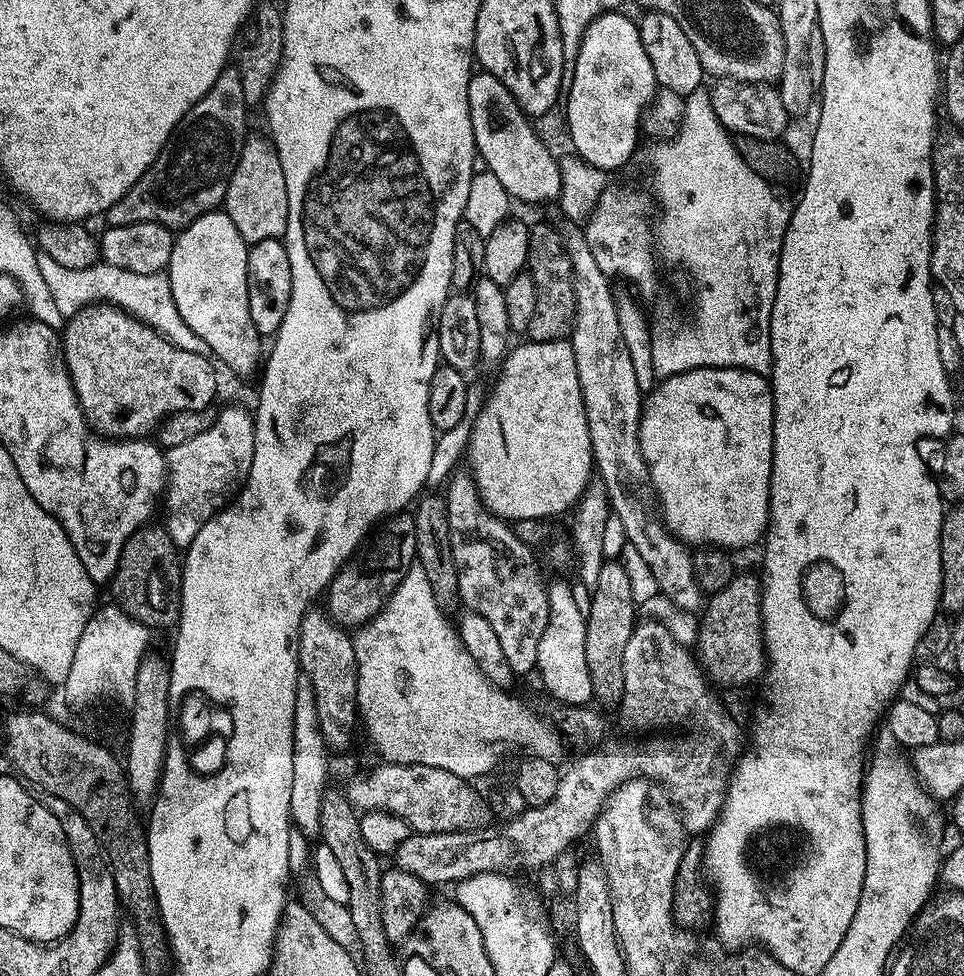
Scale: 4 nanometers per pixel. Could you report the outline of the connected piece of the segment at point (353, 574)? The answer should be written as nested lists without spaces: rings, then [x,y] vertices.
[[[414,515],[390,516],[383,521],[383,528],[384,532],[377,531],[371,537],[359,559],[343,568],[328,587],[326,615],[337,626],[352,630],[357,626],[369,624],[379,612],[384,611],[385,602],[392,597],[394,590],[398,590],[402,578],[406,578],[416,560]]]

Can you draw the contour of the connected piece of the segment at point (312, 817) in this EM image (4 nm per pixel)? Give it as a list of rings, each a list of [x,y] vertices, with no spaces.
[[[301,675],[294,694],[294,783],[290,789],[291,825],[310,842],[320,835],[322,822],[322,802],[326,795],[329,773],[330,749],[325,746],[318,726],[317,710],[314,706],[314,690],[310,678]]]

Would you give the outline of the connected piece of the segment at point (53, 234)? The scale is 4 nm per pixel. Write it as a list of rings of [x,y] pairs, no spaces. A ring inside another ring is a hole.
[[[43,221],[43,225],[38,230],[36,236],[36,246],[41,253],[50,255],[50,258],[57,262],[58,266],[63,266],[68,270],[82,270],[97,263],[99,259],[110,266],[118,266],[130,270],[134,274],[154,274],[164,272],[170,262],[170,250],[174,239],[174,232],[171,228],[163,228],[161,224],[154,222],[138,222],[130,226],[105,227],[105,232],[100,236],[100,256],[98,256],[98,246],[95,240],[88,234],[83,223],[77,221]]]

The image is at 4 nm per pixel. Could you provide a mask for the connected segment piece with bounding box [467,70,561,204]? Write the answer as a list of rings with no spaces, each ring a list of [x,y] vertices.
[[[477,71],[467,87],[467,102],[470,103],[477,153],[509,197],[528,204],[557,201],[561,192],[559,161],[542,142],[531,125],[533,123],[506,86],[489,72]]]

